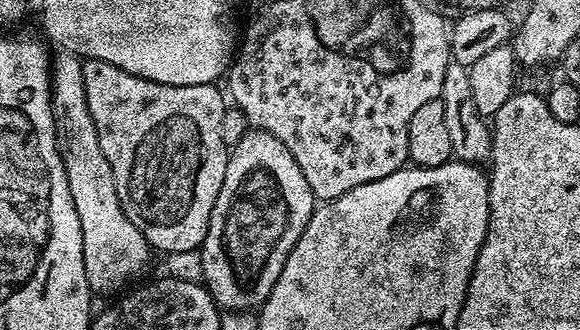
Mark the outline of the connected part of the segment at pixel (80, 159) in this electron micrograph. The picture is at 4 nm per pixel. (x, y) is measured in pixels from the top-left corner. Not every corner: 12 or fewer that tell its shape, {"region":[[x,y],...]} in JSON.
{"region":[[82,59],[52,63],[54,132],[91,292],[152,256],[128,221],[84,97]]}

